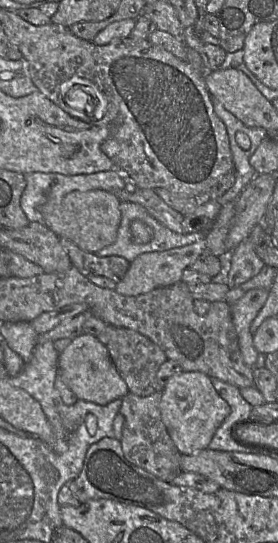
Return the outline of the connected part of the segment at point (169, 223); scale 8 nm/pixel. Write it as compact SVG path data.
M125 186L125 189L113 194L120 202L133 202L143 206L152 217L173 232L186 234L183 228L184 216L168 206L153 189Z

